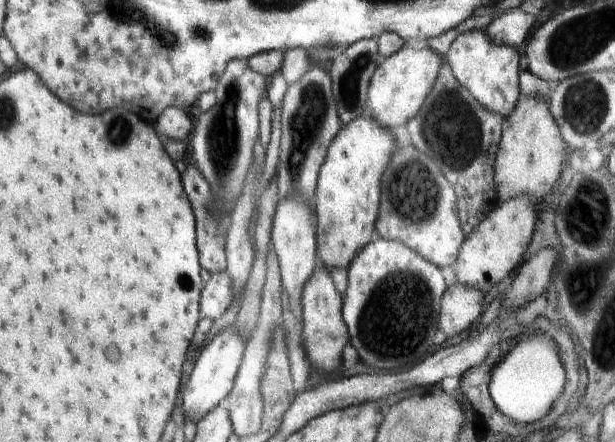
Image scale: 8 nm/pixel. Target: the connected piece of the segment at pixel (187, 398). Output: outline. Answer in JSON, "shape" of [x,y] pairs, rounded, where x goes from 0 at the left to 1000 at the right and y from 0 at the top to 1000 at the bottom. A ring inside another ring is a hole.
{"shape":[[[371,740],[350,756],[343,776],[330,790],[293,885],[294,925],[301,952],[320,957],[353,919],[367,910],[400,787],[398,776],[390,756],[377,740]]]}

